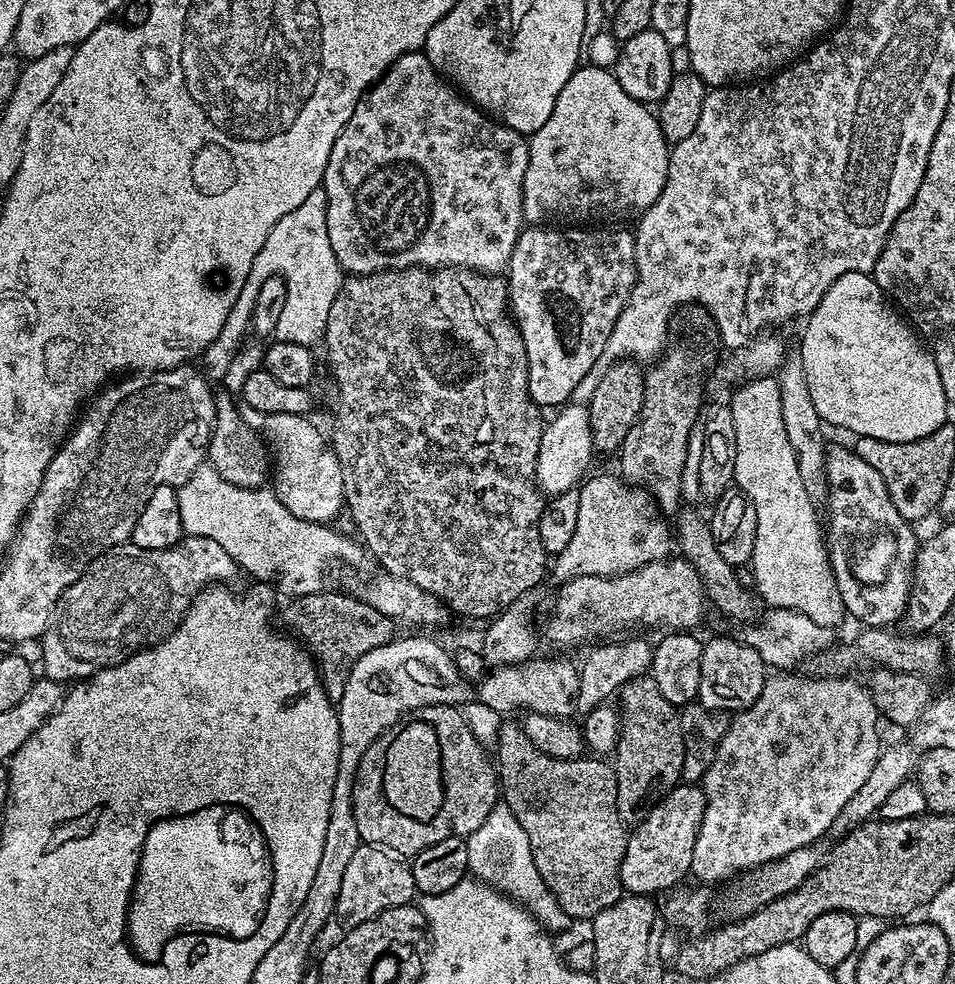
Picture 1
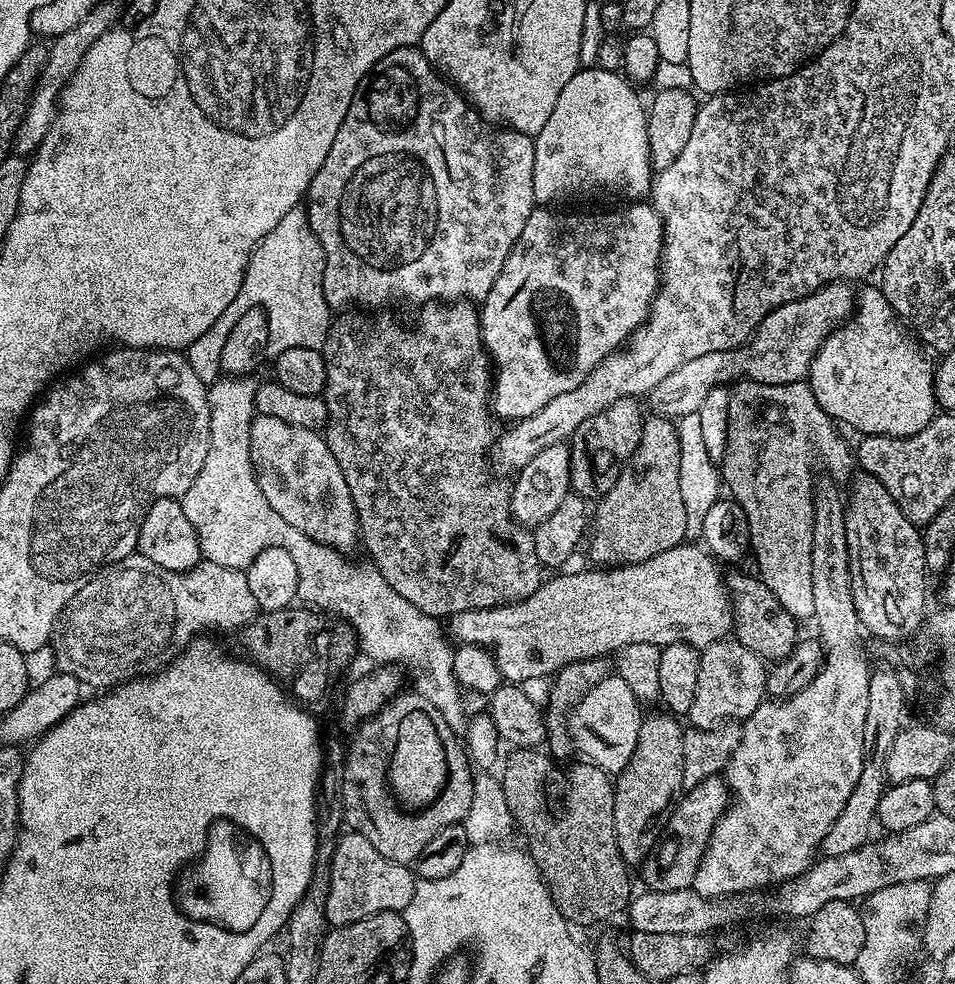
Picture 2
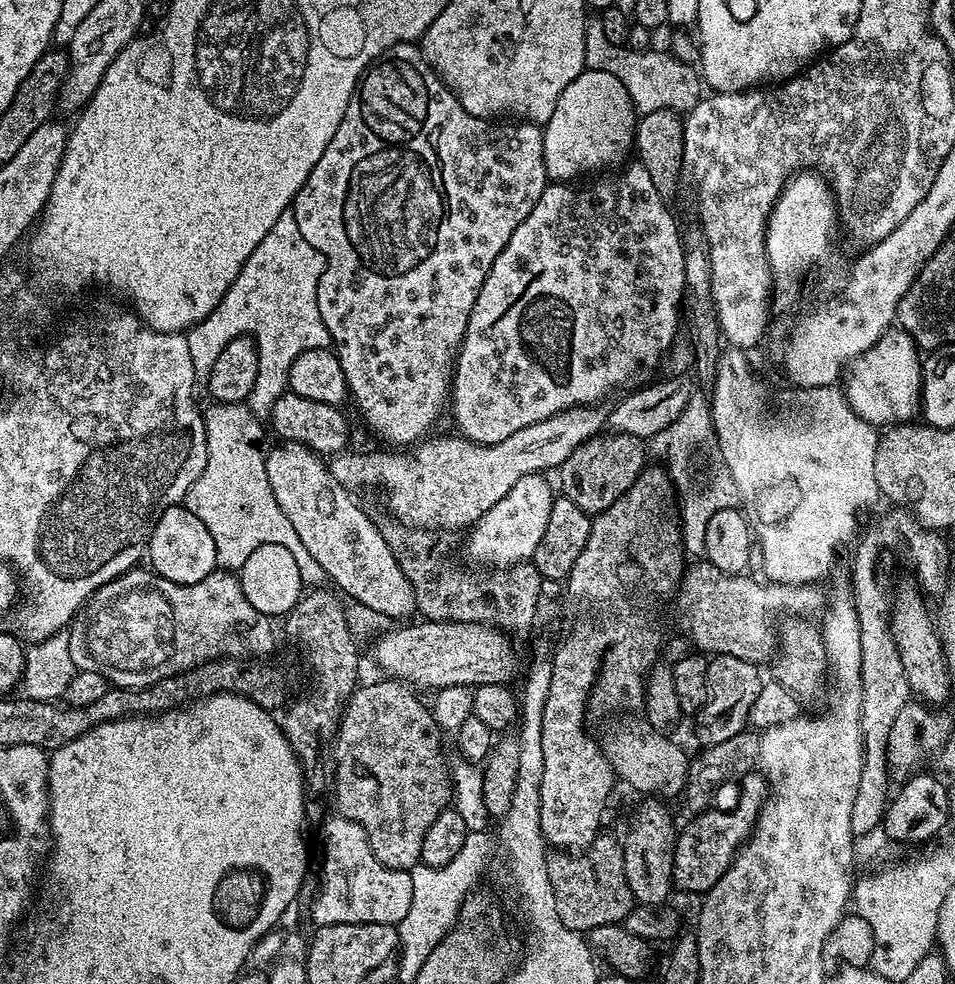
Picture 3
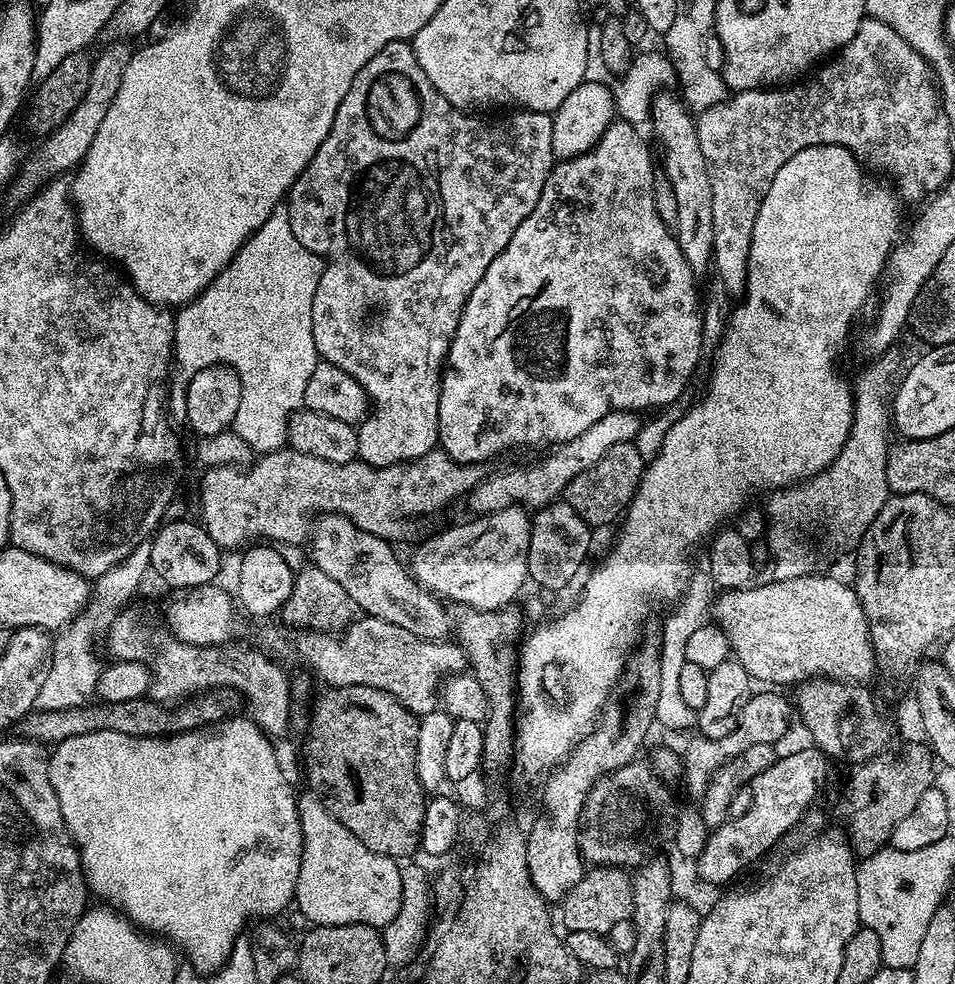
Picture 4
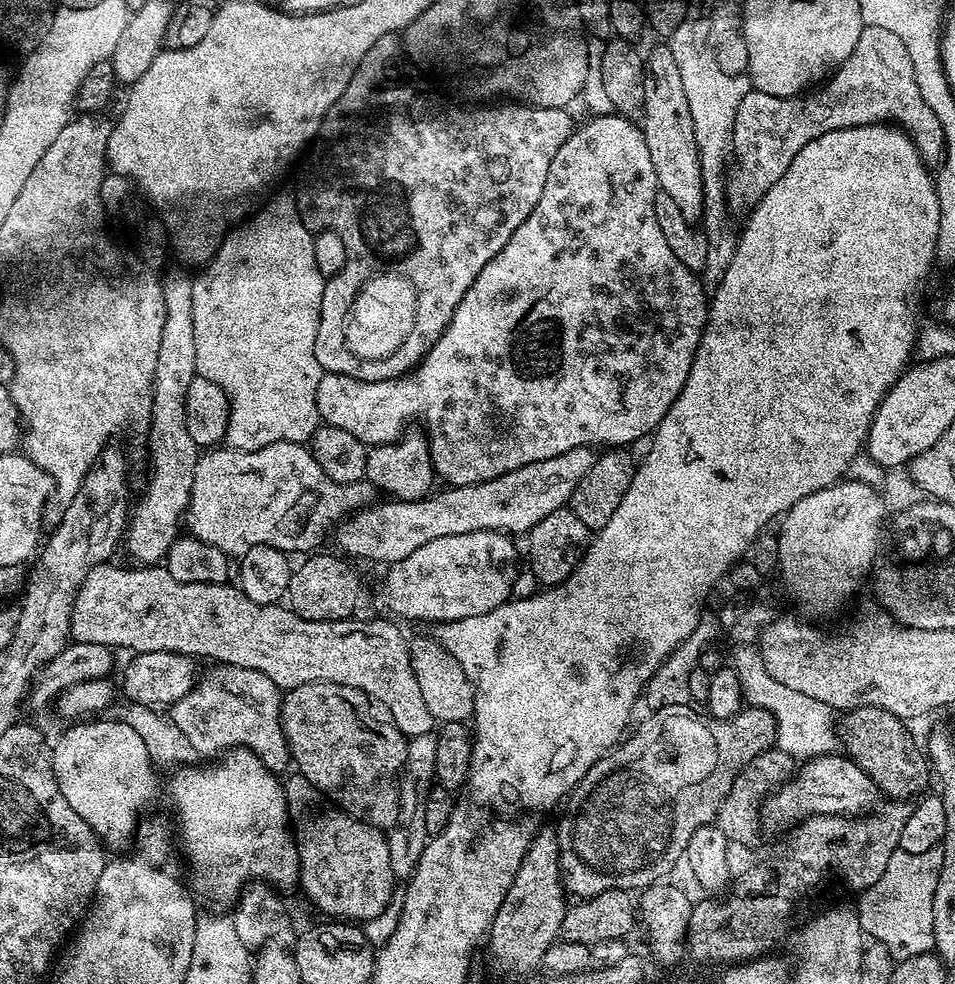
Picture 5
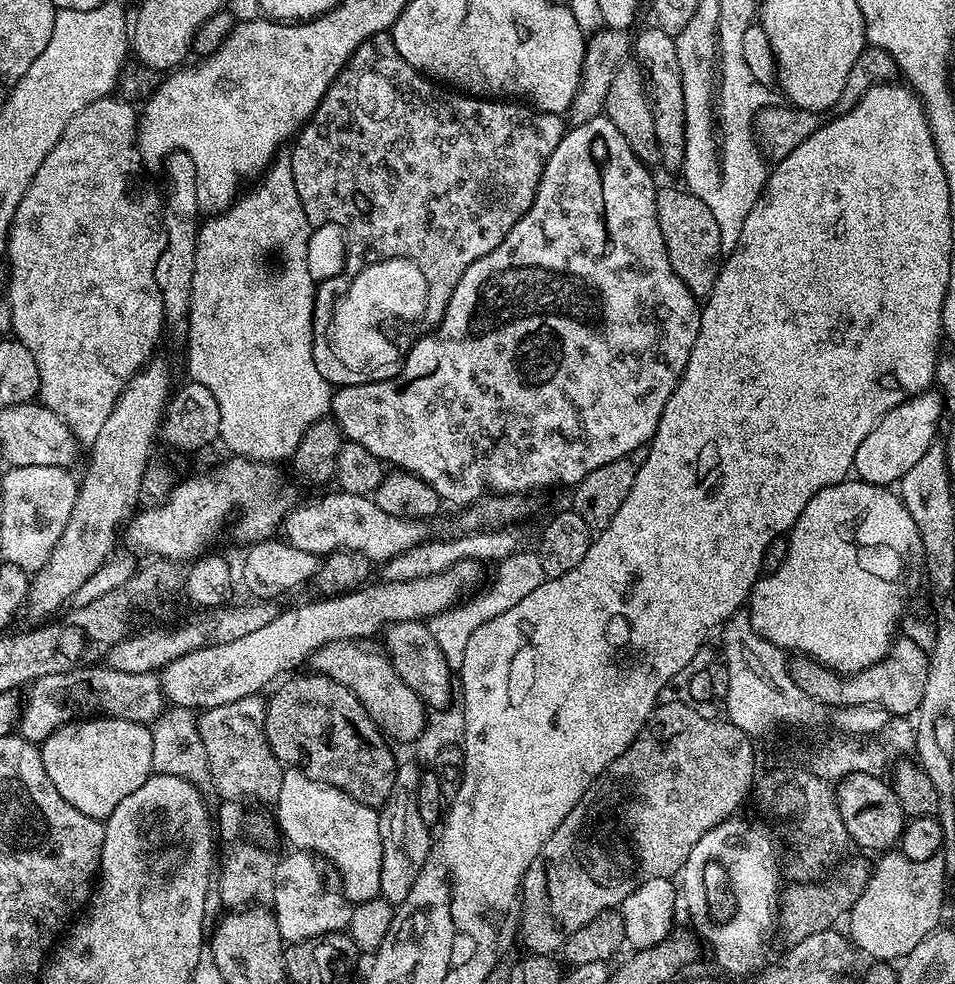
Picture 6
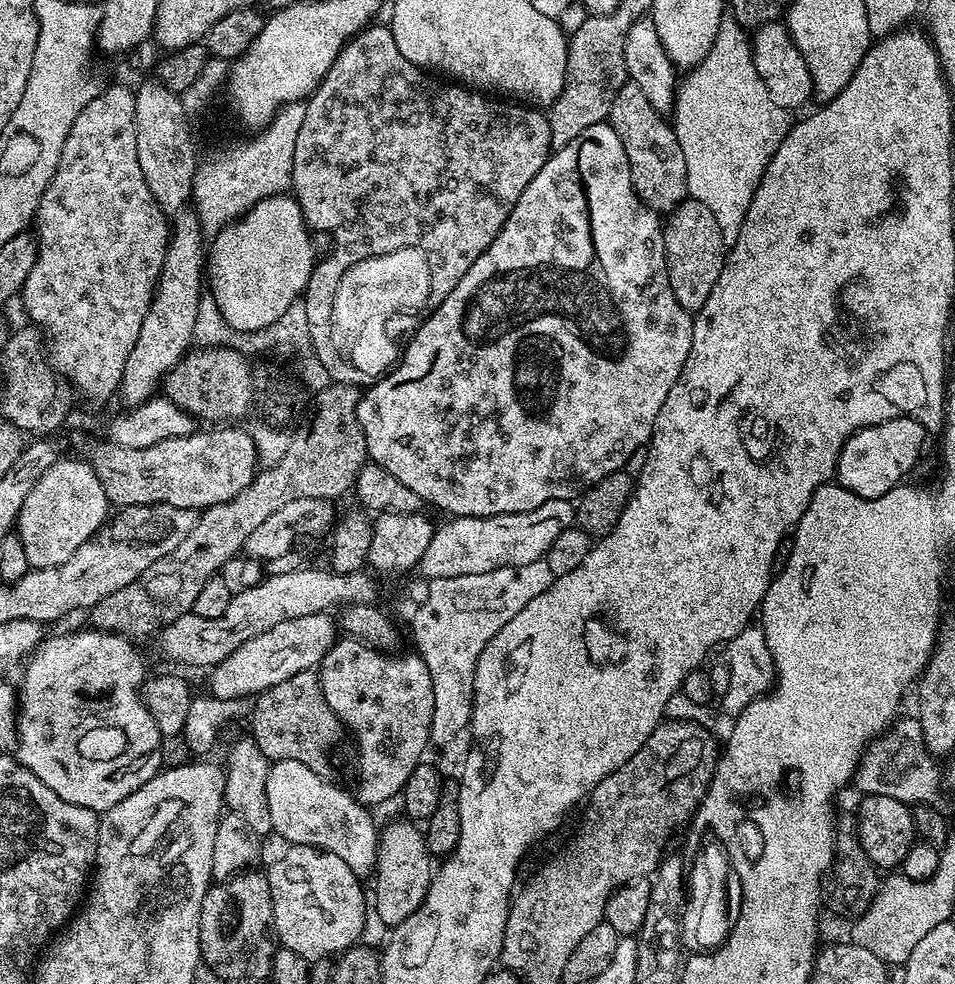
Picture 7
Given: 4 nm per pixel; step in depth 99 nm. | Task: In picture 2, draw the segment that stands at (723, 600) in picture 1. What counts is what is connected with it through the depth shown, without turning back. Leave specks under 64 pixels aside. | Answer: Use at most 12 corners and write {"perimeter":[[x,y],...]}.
{"perimeter":[[726,576],[734,639],[765,662],[798,643],[797,617],[761,579]]}

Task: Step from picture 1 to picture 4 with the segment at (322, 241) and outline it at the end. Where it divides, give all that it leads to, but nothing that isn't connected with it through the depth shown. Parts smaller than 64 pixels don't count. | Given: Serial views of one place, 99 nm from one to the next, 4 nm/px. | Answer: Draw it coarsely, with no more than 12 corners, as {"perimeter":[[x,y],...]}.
{"perimeter":[[282,202],[175,313],[185,377],[226,364],[232,428],[288,444],[325,261]]}

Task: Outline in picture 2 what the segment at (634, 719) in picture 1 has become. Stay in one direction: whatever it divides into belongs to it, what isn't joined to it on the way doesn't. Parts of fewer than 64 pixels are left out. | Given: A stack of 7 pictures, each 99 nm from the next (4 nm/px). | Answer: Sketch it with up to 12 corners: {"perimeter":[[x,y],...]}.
{"perimeter":[[660,710],[615,777],[614,830],[643,865],[685,791],[684,728]]}

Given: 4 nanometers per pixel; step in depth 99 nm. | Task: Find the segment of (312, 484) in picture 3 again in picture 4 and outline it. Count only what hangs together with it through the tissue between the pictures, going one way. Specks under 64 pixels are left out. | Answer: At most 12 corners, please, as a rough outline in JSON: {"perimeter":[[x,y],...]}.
{"perimeter":[[324,514],[311,563],[363,615],[423,640],[453,635],[447,607],[389,541]]}

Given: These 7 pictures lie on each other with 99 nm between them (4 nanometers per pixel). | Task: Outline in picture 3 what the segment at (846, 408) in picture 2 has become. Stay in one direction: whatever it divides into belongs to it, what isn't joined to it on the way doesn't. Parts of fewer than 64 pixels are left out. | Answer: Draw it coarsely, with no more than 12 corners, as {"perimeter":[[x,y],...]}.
{"perimeter":[[890,330],[848,365],[844,398],[866,422],[920,412],[922,356]]}

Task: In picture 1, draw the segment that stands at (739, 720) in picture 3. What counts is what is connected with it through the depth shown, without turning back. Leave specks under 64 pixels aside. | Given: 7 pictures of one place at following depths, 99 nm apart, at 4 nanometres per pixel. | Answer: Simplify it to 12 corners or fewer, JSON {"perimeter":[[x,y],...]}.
{"perimeter":[[709,639],[697,701],[737,712],[761,696],[768,670],[743,640]]}

